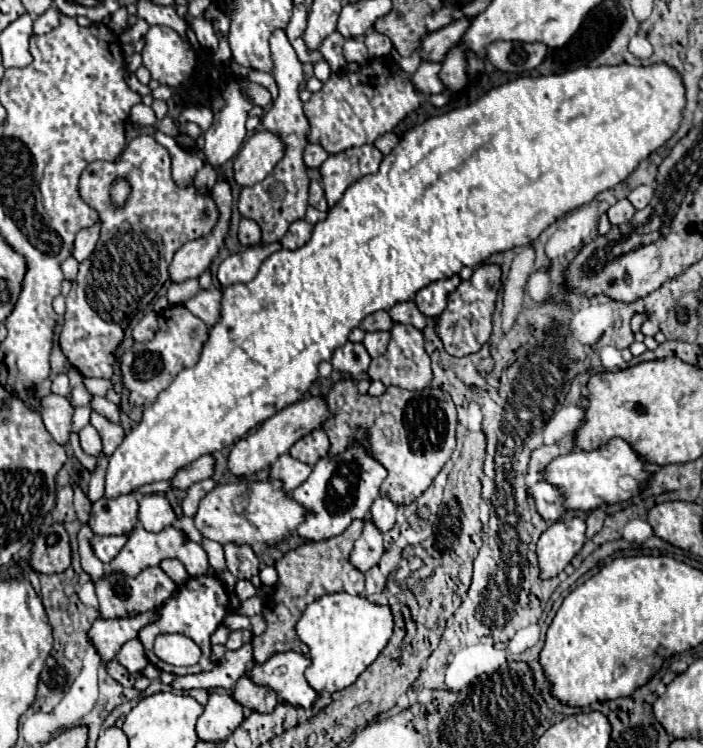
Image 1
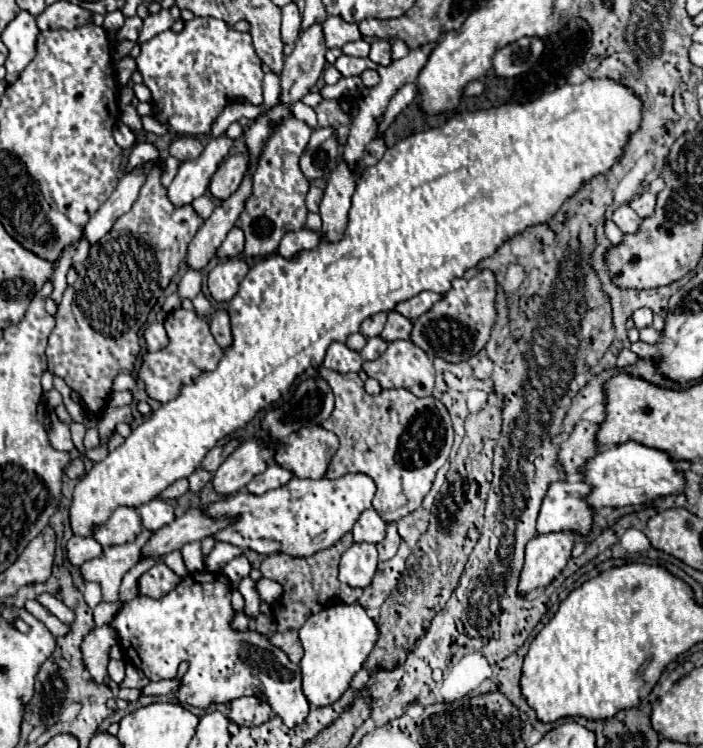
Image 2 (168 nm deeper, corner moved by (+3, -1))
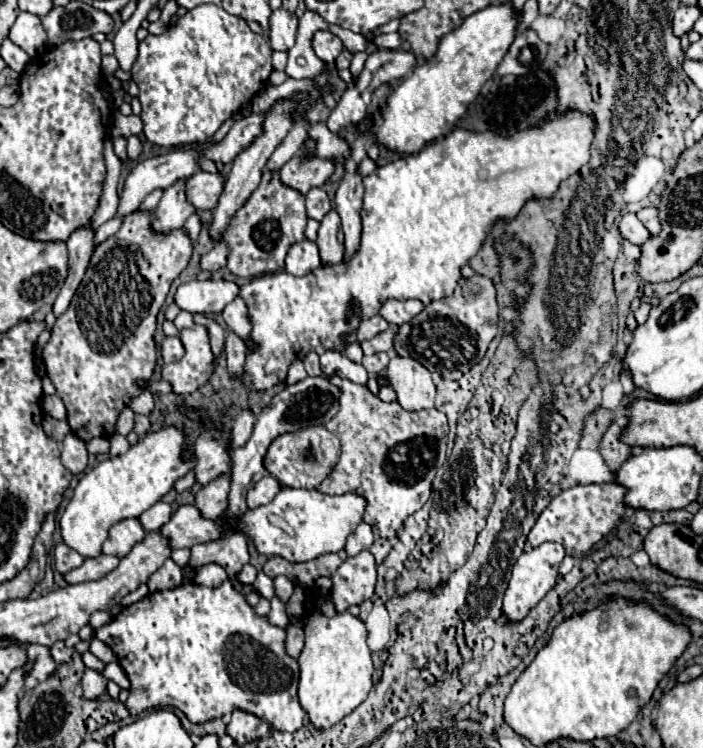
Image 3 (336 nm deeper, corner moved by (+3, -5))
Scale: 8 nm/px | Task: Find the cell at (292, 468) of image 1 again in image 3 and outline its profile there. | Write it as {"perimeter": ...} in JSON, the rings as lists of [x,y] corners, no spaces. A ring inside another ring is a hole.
{"perimeter":[[[264,476],[258,484],[254,484],[254,488],[248,490],[246,494],[246,504],[248,508],[258,508],[262,504],[268,504],[280,490],[280,484],[274,476]]]}

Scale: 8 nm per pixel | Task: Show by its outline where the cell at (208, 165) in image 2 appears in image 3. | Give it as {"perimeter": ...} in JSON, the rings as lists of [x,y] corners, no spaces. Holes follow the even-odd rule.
{"perimeter":[[[180,180],[172,188],[164,190],[164,196],[154,210],[150,228],[156,234],[170,234],[174,230],[180,230],[184,226],[186,218],[192,216],[194,212],[196,212],[196,208],[192,204],[186,204],[184,180]]]}

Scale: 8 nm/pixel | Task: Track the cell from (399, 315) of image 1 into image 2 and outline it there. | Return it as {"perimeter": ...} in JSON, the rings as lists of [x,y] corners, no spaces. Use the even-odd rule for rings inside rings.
{"perimeter":[[[396,310],[388,312],[388,322],[380,336],[386,342],[390,342],[390,340],[406,340],[406,338],[410,338],[410,334],[412,334],[412,320],[408,320],[406,316],[402,316]]]}

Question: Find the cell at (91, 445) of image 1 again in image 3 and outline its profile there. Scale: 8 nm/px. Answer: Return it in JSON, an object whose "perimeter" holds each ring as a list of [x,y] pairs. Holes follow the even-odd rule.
{"perimeter":[[[106,438],[90,440],[86,446],[88,446],[88,452],[90,452],[90,454],[108,454],[108,450],[110,450],[110,444],[108,444]]]}

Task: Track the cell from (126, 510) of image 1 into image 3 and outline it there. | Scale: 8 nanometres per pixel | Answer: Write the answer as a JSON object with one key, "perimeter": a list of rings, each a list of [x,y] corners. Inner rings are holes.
{"perimeter":[[[138,518],[122,520],[110,528],[110,536],[102,546],[102,552],[124,558],[132,550],[134,544],[142,542],[144,536],[146,536],[146,532],[144,532]]]}

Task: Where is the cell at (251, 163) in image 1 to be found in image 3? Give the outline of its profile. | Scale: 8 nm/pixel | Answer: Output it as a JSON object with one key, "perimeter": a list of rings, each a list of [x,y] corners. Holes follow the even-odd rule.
{"perimeter":[[[198,172],[186,180],[186,200],[198,210],[212,210],[222,194],[222,184],[220,174]]]}

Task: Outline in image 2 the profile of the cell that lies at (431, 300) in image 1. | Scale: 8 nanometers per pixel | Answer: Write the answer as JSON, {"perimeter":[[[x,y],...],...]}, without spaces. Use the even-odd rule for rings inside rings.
{"perimeter":[[[422,292],[402,304],[398,304],[398,308],[394,308],[396,312],[400,312],[402,316],[410,318],[410,320],[416,320],[420,318],[422,314],[426,314],[436,302],[440,302],[444,296],[442,294],[436,294],[436,292]]]}

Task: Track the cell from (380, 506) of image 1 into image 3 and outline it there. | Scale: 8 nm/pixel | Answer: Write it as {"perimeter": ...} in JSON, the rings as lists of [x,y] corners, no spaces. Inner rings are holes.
{"perimeter":[[[360,522],[358,528],[348,536],[344,550],[346,550],[348,556],[356,556],[358,552],[368,550],[368,546],[372,546],[372,542],[374,542],[372,528],[366,522]]]}

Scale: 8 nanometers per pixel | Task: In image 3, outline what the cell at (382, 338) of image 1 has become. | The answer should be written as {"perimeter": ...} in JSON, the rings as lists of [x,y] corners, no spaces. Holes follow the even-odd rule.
{"perimeter":[[[378,352],[378,354],[372,354],[372,356],[364,356],[362,366],[368,370],[368,374],[378,374],[388,366],[388,360],[390,358],[388,358],[386,352]]]}

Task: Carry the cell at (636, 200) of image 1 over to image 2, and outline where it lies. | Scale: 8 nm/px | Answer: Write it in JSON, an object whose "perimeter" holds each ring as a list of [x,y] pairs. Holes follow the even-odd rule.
{"perimeter":[[[644,192],[644,194],[636,196],[636,198],[630,202],[630,208],[632,208],[640,218],[646,218],[646,216],[654,214],[654,206],[656,206],[656,196],[650,194],[650,192]]]}

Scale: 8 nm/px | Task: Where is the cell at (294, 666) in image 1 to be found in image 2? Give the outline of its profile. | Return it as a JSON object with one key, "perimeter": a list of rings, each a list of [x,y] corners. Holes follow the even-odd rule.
{"perimeter":[[[204,570],[184,576],[162,600],[138,596],[122,604],[112,626],[116,632],[120,628],[118,640],[124,658],[140,668],[150,680],[176,678],[180,662],[188,662],[188,670],[182,676],[182,686],[176,694],[182,704],[206,708],[240,696],[266,694],[266,702],[288,728],[300,724],[310,710],[302,692],[300,666],[292,664],[290,658],[262,634],[252,630],[234,632],[230,626],[232,618],[230,580],[226,580],[222,572]]]}

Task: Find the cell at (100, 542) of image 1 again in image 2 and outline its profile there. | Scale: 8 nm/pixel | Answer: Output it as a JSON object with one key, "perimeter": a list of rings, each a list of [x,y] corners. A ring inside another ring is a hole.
{"perimeter":[[[72,536],[68,540],[68,560],[74,566],[80,566],[86,560],[96,558],[100,554],[102,554],[102,546],[90,536]]]}

